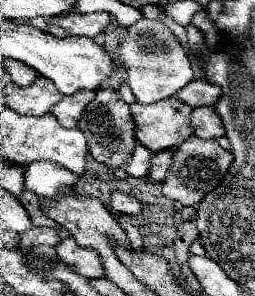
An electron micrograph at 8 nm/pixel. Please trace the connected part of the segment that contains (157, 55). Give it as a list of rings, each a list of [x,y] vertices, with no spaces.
[[[140,19],[136,25],[132,25],[124,41],[120,43],[118,57],[124,61],[124,67],[128,71],[128,85],[136,101],[142,105],[158,103],[166,97],[172,97],[194,79],[188,53],[178,43],[178,39],[172,35],[172,31],[160,21]]]

